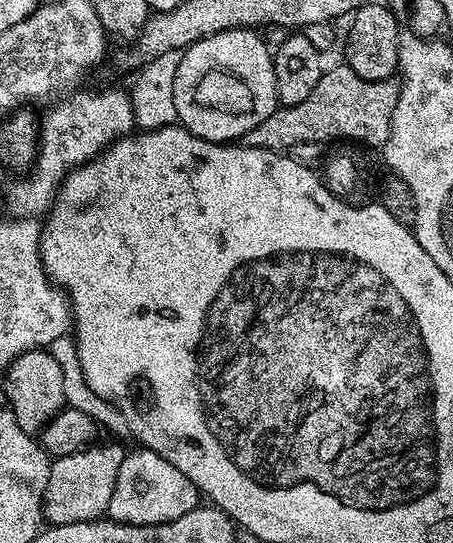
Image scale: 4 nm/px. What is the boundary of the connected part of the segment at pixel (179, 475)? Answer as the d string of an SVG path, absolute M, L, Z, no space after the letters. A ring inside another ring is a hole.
M144 448L130 449L123 464L117 470L115 492L111 492L108 517L115 522L126 522L132 526L154 526L160 522L179 520L199 505L199 491L171 460L163 460L155 452Z

